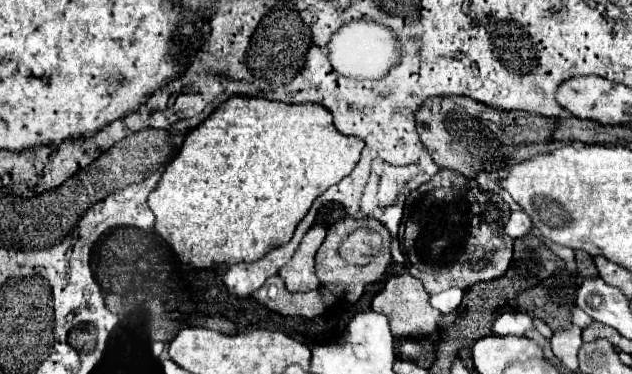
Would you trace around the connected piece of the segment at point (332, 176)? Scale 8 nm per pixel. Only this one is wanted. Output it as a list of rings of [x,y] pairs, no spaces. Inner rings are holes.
[[[229,97],[225,103],[221,103],[201,125],[197,125],[195,129],[191,129],[179,149],[179,153],[175,155],[175,159],[165,167],[165,173],[161,175],[157,187],[149,193],[147,197],[147,205],[155,215],[155,233],[159,237],[163,237],[167,241],[167,245],[171,247],[173,255],[183,263],[189,265],[193,269],[207,269],[213,265],[235,265],[235,263],[251,263],[261,259],[265,253],[269,253],[273,247],[277,245],[285,245],[289,243],[289,239],[295,233],[295,227],[299,225],[299,221],[307,215],[311,203],[323,193],[327,191],[331,185],[339,183],[343,177],[347,177],[353,167],[357,165],[359,157],[361,157],[361,149],[365,147],[365,143],[359,137],[353,135],[343,135],[335,129],[333,125],[333,117],[331,113],[317,103],[301,103],[301,105],[289,105],[289,103],[281,103],[281,101],[269,101],[269,99],[261,99],[261,97]]]

